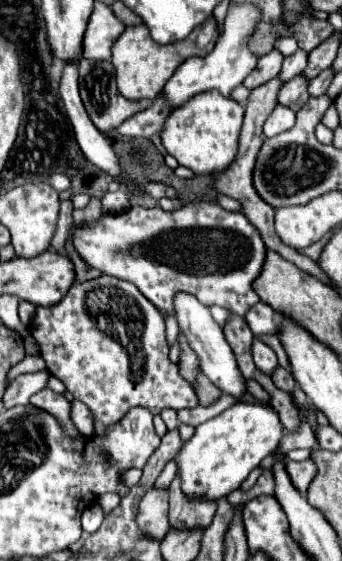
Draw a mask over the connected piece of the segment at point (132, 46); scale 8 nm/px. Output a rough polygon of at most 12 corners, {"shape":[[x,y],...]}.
{"shape":[[214,16],[188,38],[160,46],[148,26],[128,26],[112,48],[118,90],[154,100],[174,70],[206,56]]}

